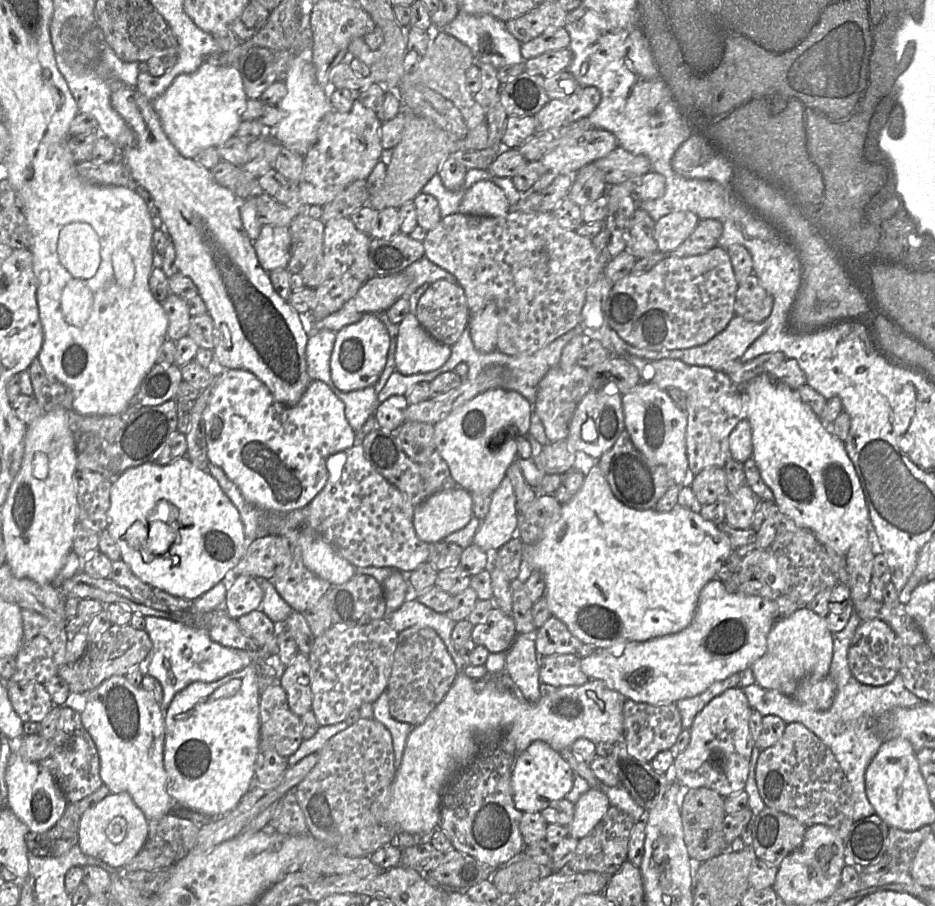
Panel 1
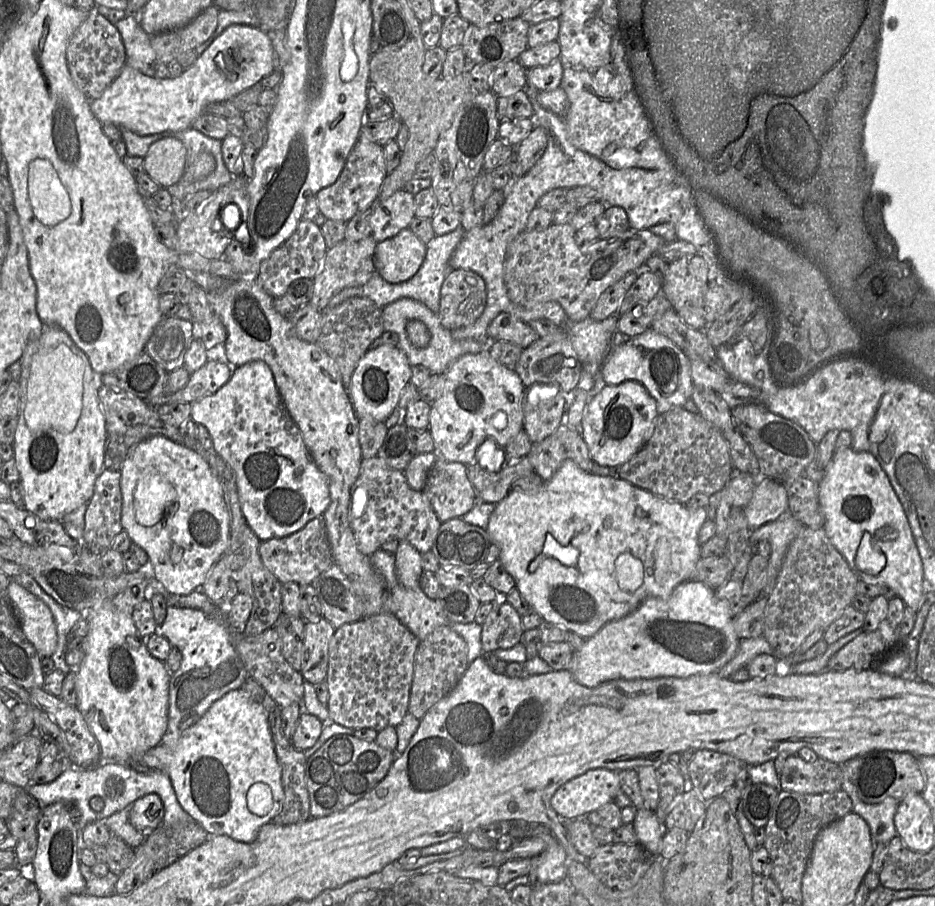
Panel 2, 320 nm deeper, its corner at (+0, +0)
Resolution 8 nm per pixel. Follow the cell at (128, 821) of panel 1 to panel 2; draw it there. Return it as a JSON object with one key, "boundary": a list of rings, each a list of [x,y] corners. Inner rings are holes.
{"boundary":[[[150,793],[142,796],[129,807],[129,820],[133,827],[149,833],[160,827],[164,817],[164,805],[159,795]]]}

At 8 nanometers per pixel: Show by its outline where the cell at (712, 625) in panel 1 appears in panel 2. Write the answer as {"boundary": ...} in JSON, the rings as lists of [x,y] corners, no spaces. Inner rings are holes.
{"boundary":[[[696,581],[679,584],[668,598],[650,596],[629,615],[604,625],[595,635],[585,639],[582,648],[575,652],[573,667],[569,670],[574,679],[587,688],[617,679],[655,679],[661,677],[687,678],[718,672],[736,654],[740,639],[734,629],[734,617],[728,605],[719,599],[715,590]]]}

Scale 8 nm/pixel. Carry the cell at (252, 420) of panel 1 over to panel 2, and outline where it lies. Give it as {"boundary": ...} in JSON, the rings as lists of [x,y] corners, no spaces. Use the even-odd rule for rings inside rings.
{"boundary":[[[251,361],[233,369],[229,381],[214,394],[206,396],[192,404],[191,418],[196,424],[204,425],[209,431],[213,448],[235,472],[236,485],[242,513],[247,525],[253,530],[260,541],[272,538],[283,538],[301,530],[309,521],[324,514],[330,505],[330,488],[327,476],[318,468],[308,452],[301,434],[287,415],[282,404],[271,369],[262,361]]]}

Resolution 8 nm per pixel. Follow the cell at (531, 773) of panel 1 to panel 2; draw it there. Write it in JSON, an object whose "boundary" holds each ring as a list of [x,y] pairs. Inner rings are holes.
{"boundary":[[[590,769],[561,785],[551,798],[551,806],[563,819],[581,818],[613,802],[619,792],[618,771]]]}

